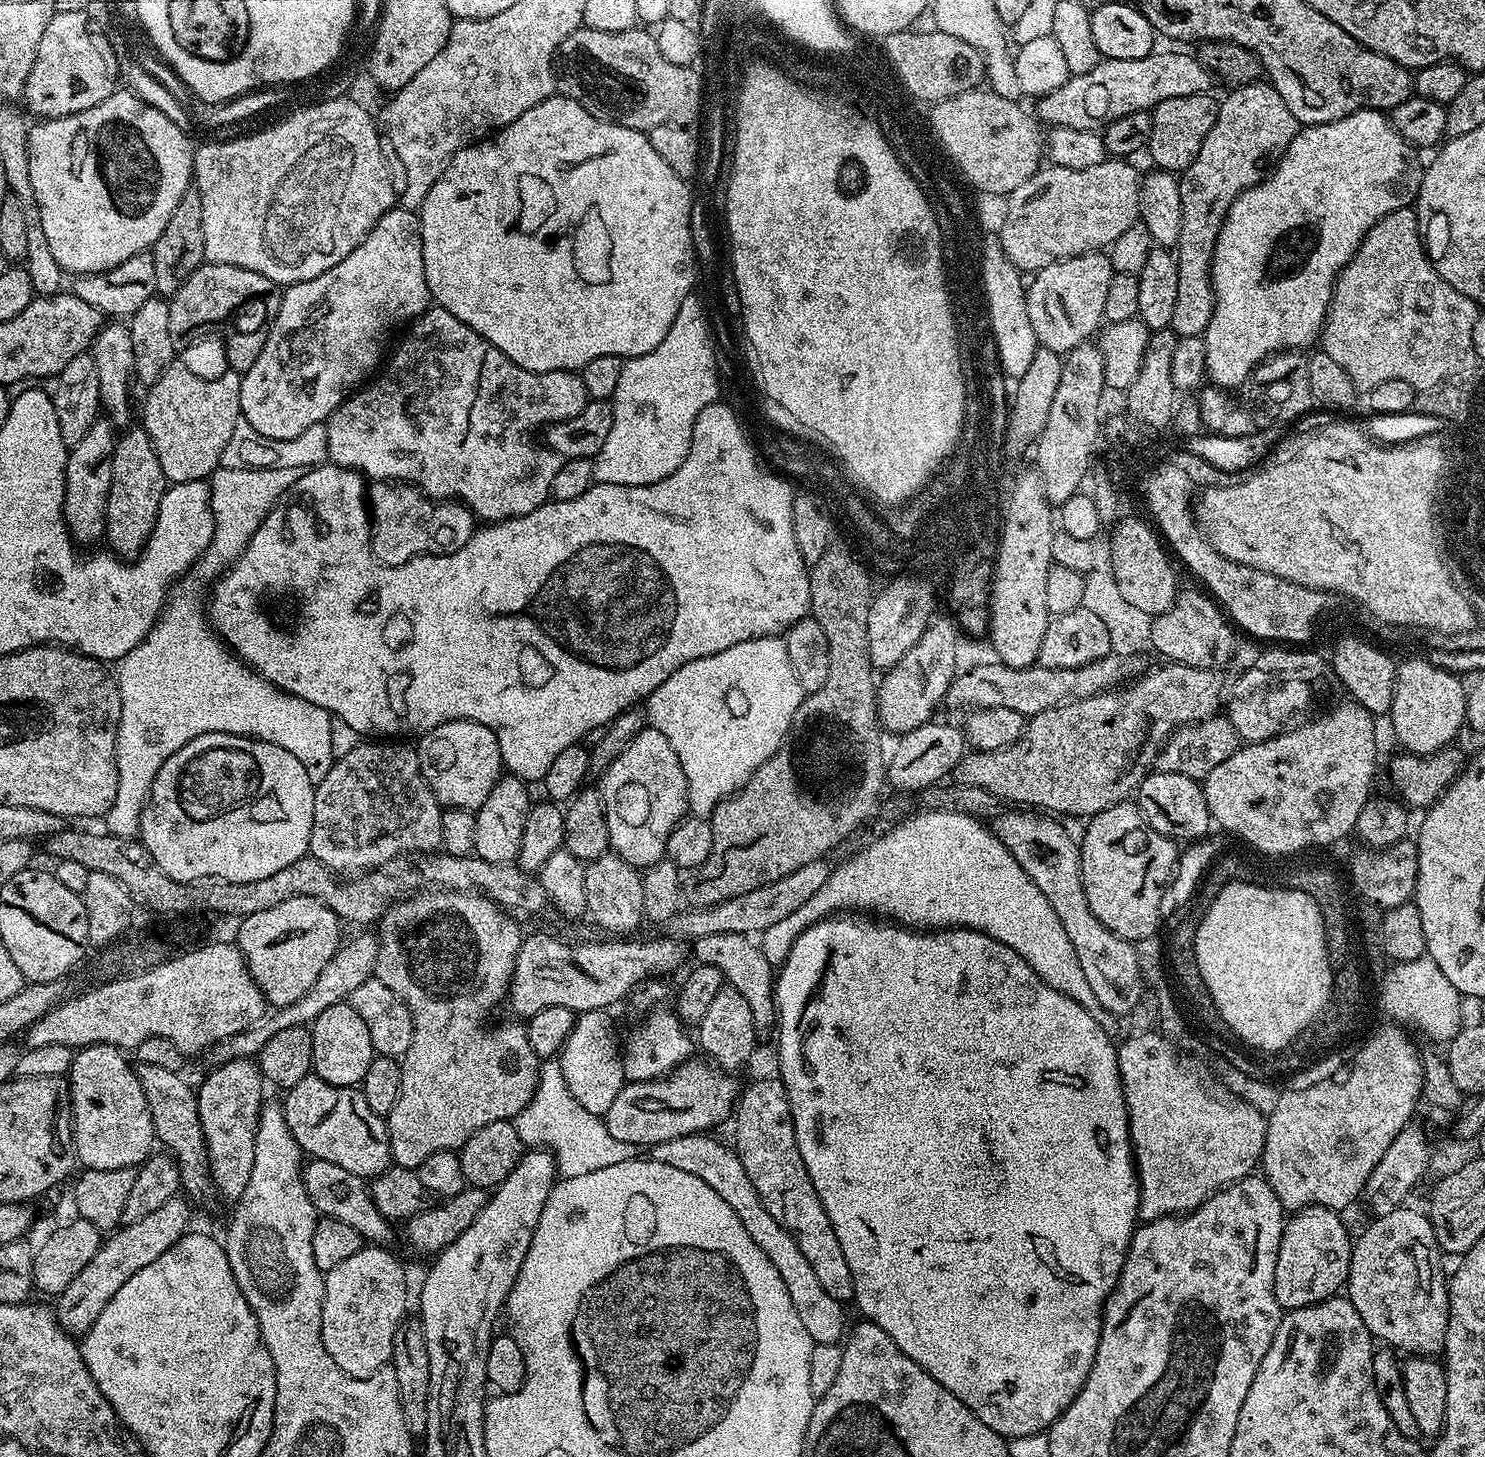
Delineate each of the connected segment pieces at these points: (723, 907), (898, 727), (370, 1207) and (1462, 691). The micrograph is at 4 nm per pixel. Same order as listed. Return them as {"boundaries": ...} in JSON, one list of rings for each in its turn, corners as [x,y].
{"boundaries":[[[[827,859],[807,863],[806,866],[799,867],[794,874],[784,875],[783,878],[759,887],[758,890],[731,896],[726,902],[715,904],[714,907],[681,910],[664,925],[665,933],[679,940],[695,940],[718,933],[759,935],[775,923],[782,922],[783,918],[798,910],[799,906],[804,906],[814,896],[814,892],[825,885],[832,869],[828,863]]],[[[952,618],[933,619],[910,650],[893,668],[879,677],[876,689],[876,714],[883,731],[903,734],[933,719],[932,711],[945,703],[948,687],[958,675],[956,668],[956,632],[958,625]]],[[[309,1159],[303,1165],[302,1175],[306,1194],[310,1194],[310,1202],[314,1202],[317,1213],[320,1216],[338,1218],[338,1222],[347,1222],[354,1226],[358,1234],[369,1245],[384,1246],[392,1236],[393,1225],[374,1206],[372,1194],[365,1177],[358,1174],[350,1174],[350,1170],[342,1170],[342,1166],[334,1166],[334,1162]]],[[[1400,660],[1396,670],[1394,702],[1390,719],[1392,732],[1405,753],[1428,756],[1439,748],[1447,748],[1464,728],[1467,714],[1466,684],[1452,672],[1428,660]]]]}

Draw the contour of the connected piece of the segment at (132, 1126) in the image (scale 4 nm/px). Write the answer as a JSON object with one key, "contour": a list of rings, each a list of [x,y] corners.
{"contour":[[[91,1044],[88,1048],[79,1049],[72,1057],[72,1069],[66,1077],[68,1095],[72,1098],[72,1142],[76,1145],[77,1161],[85,1169],[135,1169],[153,1155],[152,1144],[156,1140],[156,1131],[146,1106],[146,1094],[142,1094],[135,1067],[131,1063],[128,1065],[124,1056],[127,1055],[113,1044]]]}

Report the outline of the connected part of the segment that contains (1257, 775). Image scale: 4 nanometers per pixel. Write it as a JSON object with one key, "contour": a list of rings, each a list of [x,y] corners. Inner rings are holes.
{"contour":[[[1347,703],[1297,728],[1281,730],[1268,740],[1245,743],[1226,762],[1210,770],[1202,787],[1213,821],[1221,824],[1225,833],[1233,832],[1250,847],[1265,852],[1268,858],[1288,858],[1303,853],[1303,848],[1320,848],[1323,844],[1338,843],[1343,836],[1352,836],[1358,816],[1374,792],[1377,721],[1360,704]]]}

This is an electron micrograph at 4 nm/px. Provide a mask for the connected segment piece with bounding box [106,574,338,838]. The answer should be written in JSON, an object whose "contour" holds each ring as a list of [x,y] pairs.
{"contour":[[[188,574],[172,585],[170,595],[164,601],[160,615],[156,617],[155,626],[148,631],[142,642],[138,642],[138,646],[134,646],[134,650],[130,650],[130,654],[119,660],[114,668],[122,698],[122,714],[116,735],[118,794],[106,813],[107,831],[114,836],[132,838],[139,833],[140,815],[144,813],[144,805],[147,804],[148,795],[152,792],[154,778],[158,770],[162,770],[162,762],[166,762],[170,754],[182,750],[186,742],[202,734],[221,732],[249,736],[251,740],[282,746],[282,750],[290,750],[290,754],[294,754],[294,758],[298,758],[298,762],[306,766],[306,774],[310,774],[313,782],[326,777],[338,752],[332,745],[332,724],[334,725],[332,713],[322,710],[322,706],[314,706],[314,702],[306,702],[306,698],[298,698],[274,686],[266,678],[241,664],[224,641],[216,635],[202,607],[202,600],[200,604],[195,584],[195,578]]]}

